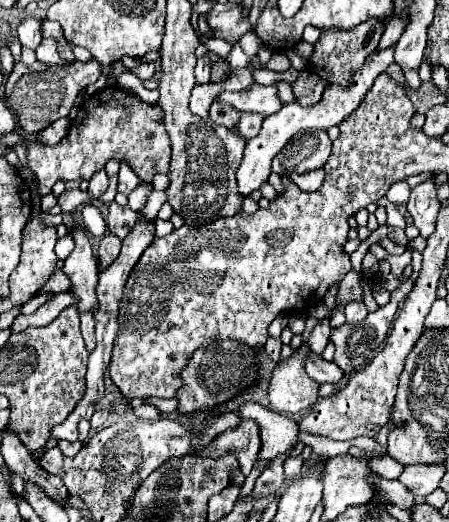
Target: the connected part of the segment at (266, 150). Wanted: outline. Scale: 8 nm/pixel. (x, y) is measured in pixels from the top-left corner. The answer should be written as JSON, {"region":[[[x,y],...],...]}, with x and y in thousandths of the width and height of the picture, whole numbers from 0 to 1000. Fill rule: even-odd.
{"region":[[[875,90],[871,94],[853,94],[831,102],[813,125],[791,140],[786,155],[777,167],[759,170],[755,163],[728,163],[728,174],[719,174],[719,190],[693,205],[670,205],[666,197],[635,197],[626,205],[626,213],[617,213],[612,220],[590,224],[577,259],[568,259],[563,266],[550,270],[546,278],[546,293],[541,293],[541,308],[528,324],[528,351],[532,351],[532,370],[541,377],[550,377],[559,366],[577,362],[586,347],[595,347],[599,331],[604,331],[604,308],[608,301],[630,285],[630,278],[666,251],[693,251],[693,247],[733,247],[742,239],[755,239],[764,228],[773,228],[773,220],[782,220],[782,213],[791,213],[791,205],[804,197],[808,182],[826,170],[835,148],[857,136],[866,125],[875,121]]]}

